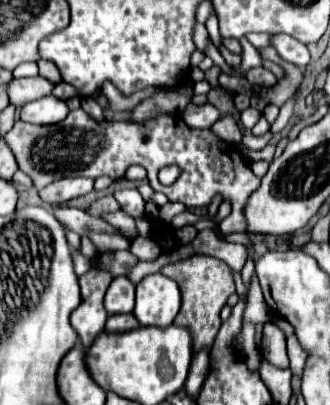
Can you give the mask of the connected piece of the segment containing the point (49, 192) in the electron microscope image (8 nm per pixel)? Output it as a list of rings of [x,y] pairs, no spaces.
[[[75,176],[75,178],[61,178],[49,186],[45,186],[39,196],[49,202],[49,204],[63,204],[69,202],[73,198],[79,198],[87,192],[93,190],[93,178],[85,178],[85,176]]]

